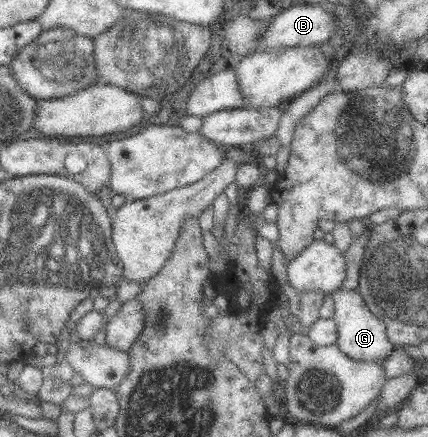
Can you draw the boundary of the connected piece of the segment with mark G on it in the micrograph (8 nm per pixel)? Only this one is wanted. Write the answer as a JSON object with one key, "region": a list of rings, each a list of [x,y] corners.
{"region":[[[336,290],[332,294],[334,313],[333,322],[336,325],[336,347],[349,359],[365,361],[365,363],[383,362],[383,359],[394,351],[393,345],[387,340],[386,326],[375,315],[371,314],[368,305],[356,291]]]}

